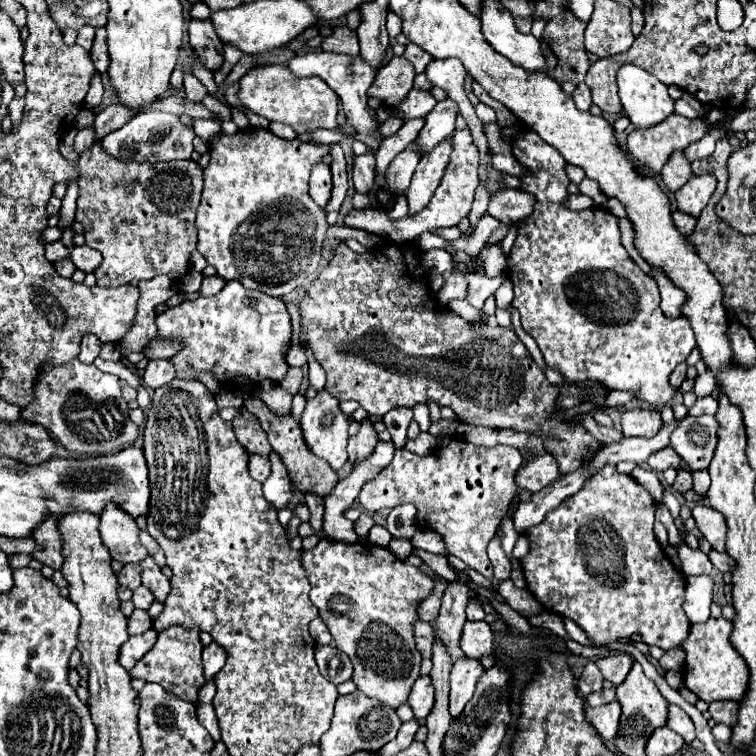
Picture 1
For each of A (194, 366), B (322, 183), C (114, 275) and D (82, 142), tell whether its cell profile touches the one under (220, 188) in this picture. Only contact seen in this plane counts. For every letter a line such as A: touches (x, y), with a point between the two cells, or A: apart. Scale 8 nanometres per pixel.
A: touches (253, 289)
B: touches (308, 190)
C: touches (196, 209)
D: apart

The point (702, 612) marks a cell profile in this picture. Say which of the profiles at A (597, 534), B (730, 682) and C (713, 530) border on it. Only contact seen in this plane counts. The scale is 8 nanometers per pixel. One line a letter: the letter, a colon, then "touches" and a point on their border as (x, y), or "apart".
A: touches (685, 602)
B: touches (702, 622)
C: apart

